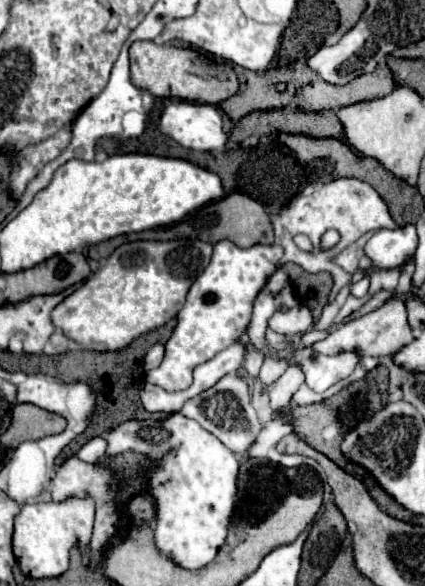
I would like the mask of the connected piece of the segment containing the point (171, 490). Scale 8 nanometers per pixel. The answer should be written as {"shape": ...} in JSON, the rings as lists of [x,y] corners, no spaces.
{"shape":[[[174,413],[166,421],[126,421],[112,429],[106,439],[108,457],[124,451],[136,451],[154,461],[154,467],[148,473],[148,491],[154,495],[158,511],[158,527],[154,531],[156,547],[186,569],[200,569],[208,565],[226,541],[226,535],[230,533],[230,519],[238,505],[238,457],[228,447],[222,449],[220,439],[202,429],[196,421],[186,419],[182,413]]]}

